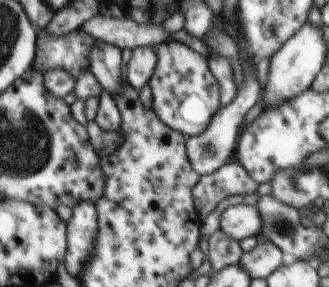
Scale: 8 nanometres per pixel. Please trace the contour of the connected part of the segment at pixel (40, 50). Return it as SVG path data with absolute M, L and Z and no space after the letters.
M43 28L37 30L36 52L32 67L45 74L48 70L61 68L71 74L73 80L89 69L89 51L93 39L84 31L73 30L69 34L51 36Z

